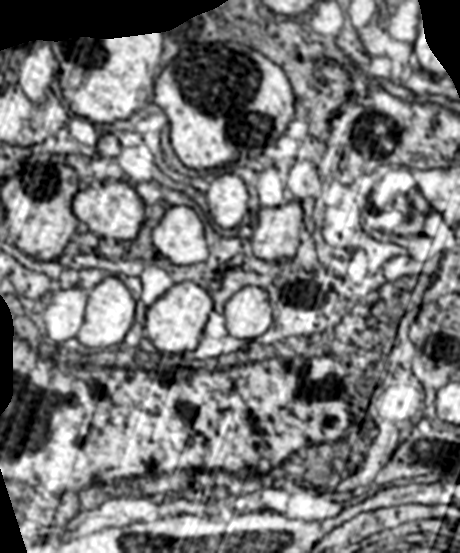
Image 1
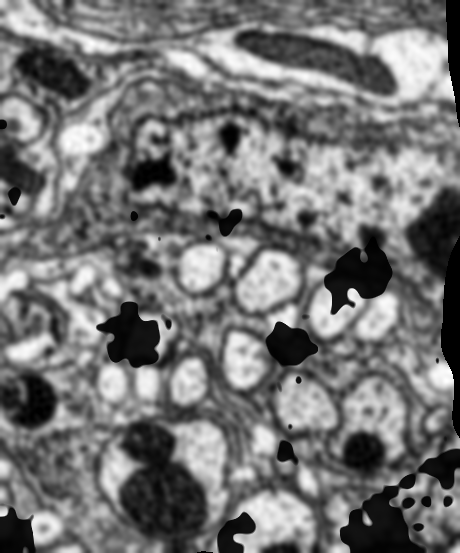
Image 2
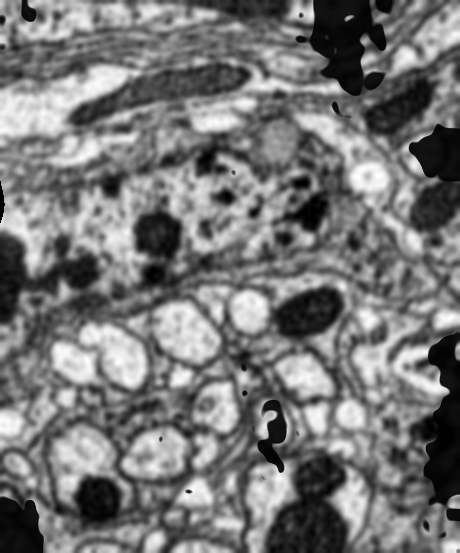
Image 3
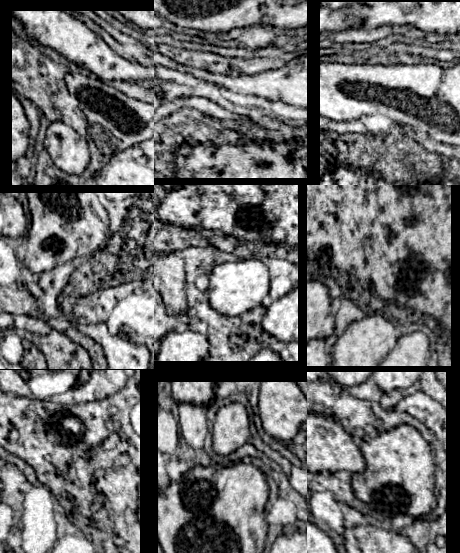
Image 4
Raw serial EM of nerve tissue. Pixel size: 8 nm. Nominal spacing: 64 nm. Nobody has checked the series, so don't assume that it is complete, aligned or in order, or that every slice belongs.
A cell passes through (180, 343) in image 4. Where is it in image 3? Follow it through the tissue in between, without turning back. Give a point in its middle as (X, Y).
(304, 377)

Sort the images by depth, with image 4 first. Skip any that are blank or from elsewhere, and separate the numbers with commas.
4, 2, 1, 3

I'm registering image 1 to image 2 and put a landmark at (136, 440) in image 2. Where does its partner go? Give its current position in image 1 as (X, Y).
(261, 126)

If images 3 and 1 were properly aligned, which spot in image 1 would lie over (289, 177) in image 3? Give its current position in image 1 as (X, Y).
(322, 432)

